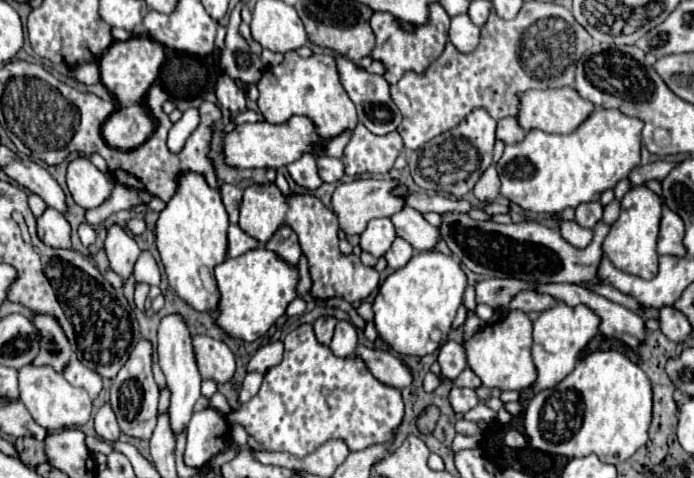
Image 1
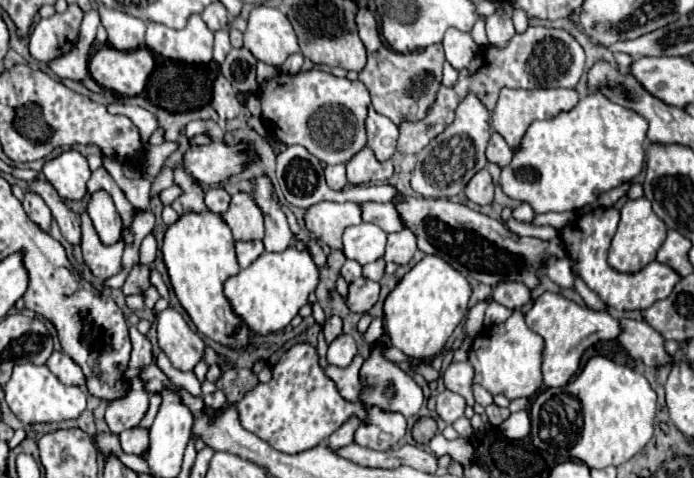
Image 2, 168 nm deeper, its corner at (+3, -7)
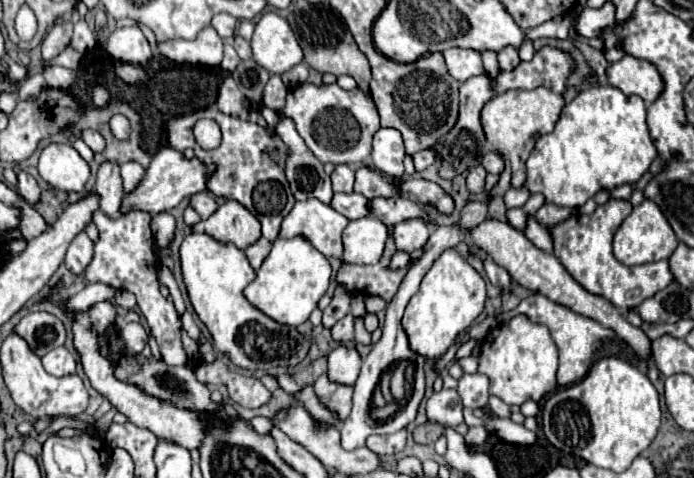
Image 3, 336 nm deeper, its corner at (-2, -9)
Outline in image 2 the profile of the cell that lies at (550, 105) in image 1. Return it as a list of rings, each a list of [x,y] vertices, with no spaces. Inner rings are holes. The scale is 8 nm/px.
[[[502,88],[500,98],[496,102],[496,108],[490,114],[492,128],[508,142],[512,150],[518,150],[522,144],[522,138],[528,130],[528,126],[534,120],[548,120],[558,116],[562,110],[574,108],[578,102],[578,92],[568,90],[568,88],[544,88],[544,90],[512,90],[512,88]]]

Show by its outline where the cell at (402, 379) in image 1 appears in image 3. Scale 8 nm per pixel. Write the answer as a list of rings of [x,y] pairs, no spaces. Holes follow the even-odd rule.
[[[323,374],[315,380],[317,396],[323,400],[325,406],[331,406],[331,410],[335,410],[341,420],[345,420],[347,414],[351,412],[351,390],[353,390],[353,386],[343,386],[343,384],[331,382],[327,378],[327,374]]]

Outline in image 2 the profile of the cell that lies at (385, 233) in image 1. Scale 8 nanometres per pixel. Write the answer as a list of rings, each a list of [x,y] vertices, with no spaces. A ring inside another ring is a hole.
[[[362,222],[358,226],[350,226],[346,228],[342,240],[344,240],[342,252],[348,260],[368,264],[384,256],[386,232],[382,232],[382,228],[378,228],[376,224]]]

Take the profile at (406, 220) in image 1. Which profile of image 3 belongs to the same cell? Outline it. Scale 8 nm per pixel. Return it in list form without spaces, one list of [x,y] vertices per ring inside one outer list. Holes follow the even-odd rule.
[[[335,194],[331,206],[347,216],[349,220],[359,220],[363,216],[371,216],[371,200],[363,198],[363,194]]]

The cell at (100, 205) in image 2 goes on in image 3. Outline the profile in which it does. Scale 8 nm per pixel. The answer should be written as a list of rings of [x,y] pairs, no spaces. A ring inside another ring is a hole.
[[[105,162],[99,166],[95,192],[99,194],[99,208],[107,214],[107,218],[121,218],[121,202],[123,202],[123,186],[121,186],[119,166]]]

